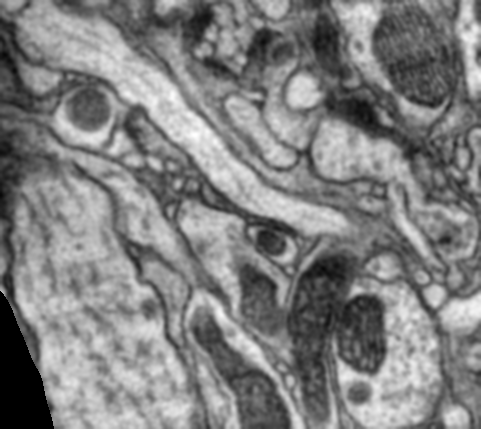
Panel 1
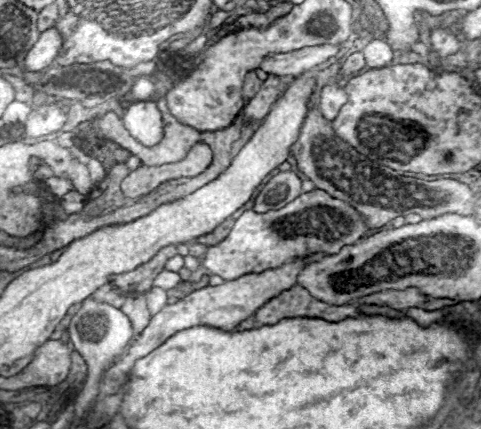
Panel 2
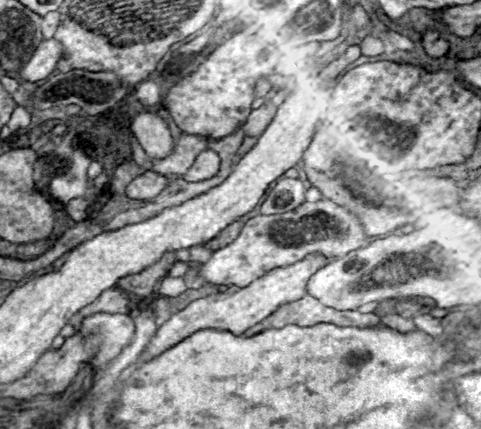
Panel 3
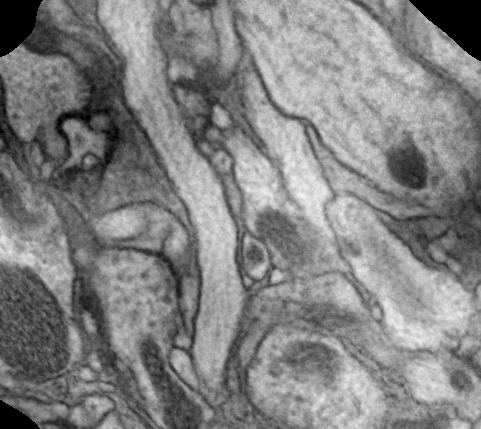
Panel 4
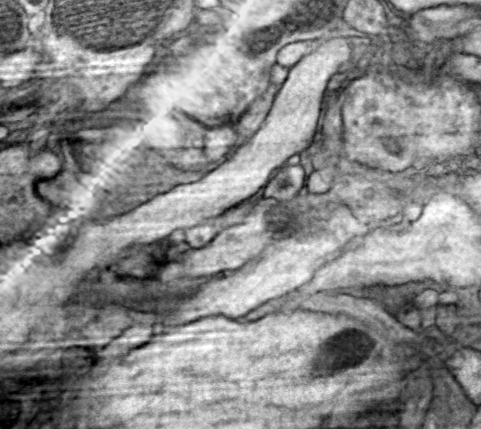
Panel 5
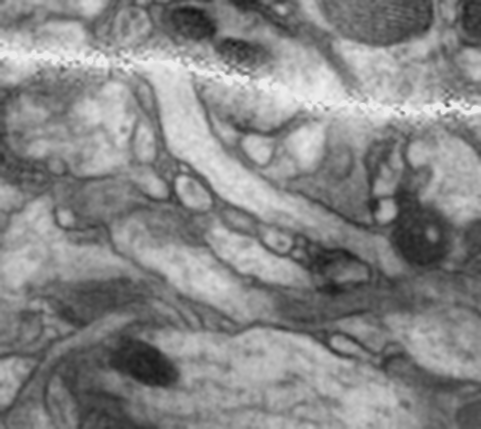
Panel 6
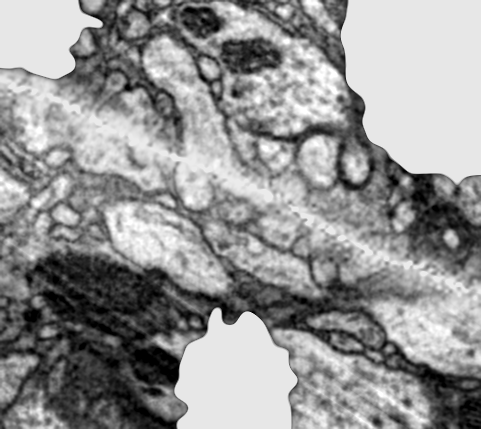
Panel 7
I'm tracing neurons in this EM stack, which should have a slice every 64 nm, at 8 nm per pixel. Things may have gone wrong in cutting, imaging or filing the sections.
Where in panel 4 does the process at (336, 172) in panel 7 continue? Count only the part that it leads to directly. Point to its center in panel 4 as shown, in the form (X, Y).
(124, 222)

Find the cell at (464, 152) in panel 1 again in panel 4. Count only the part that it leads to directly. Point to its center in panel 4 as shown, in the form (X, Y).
(97, 406)

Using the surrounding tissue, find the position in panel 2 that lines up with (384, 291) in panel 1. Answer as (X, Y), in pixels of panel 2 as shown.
(357, 101)

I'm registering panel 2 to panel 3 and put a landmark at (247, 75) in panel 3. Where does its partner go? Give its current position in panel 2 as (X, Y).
(241, 69)

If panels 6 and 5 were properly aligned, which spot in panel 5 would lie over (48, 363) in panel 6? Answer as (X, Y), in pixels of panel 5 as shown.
(430, 356)

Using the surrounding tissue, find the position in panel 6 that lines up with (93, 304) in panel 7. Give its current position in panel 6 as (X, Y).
(94, 307)

